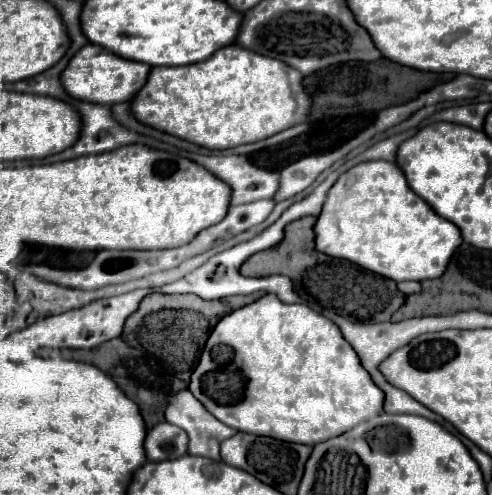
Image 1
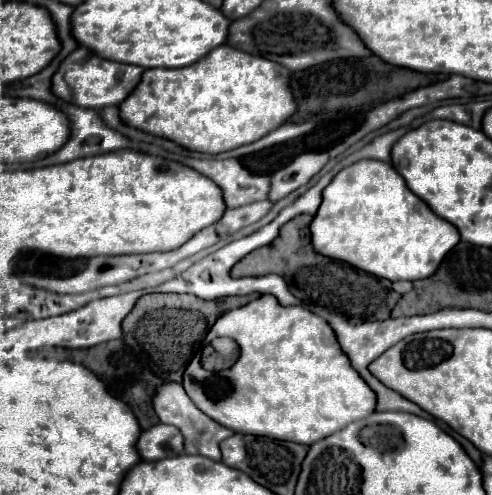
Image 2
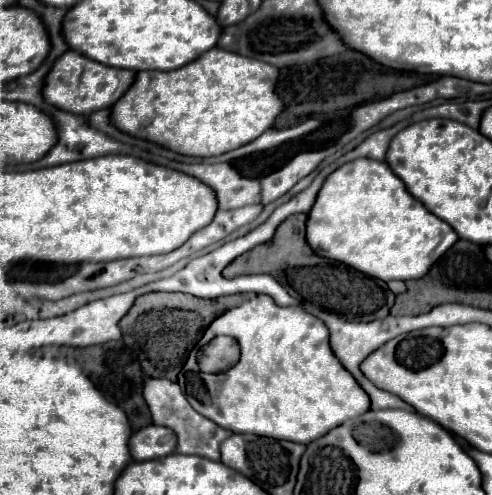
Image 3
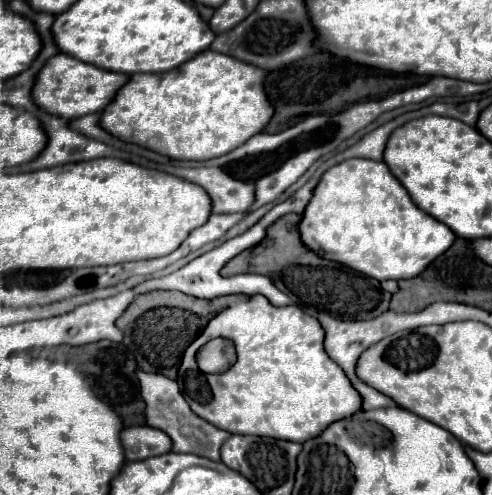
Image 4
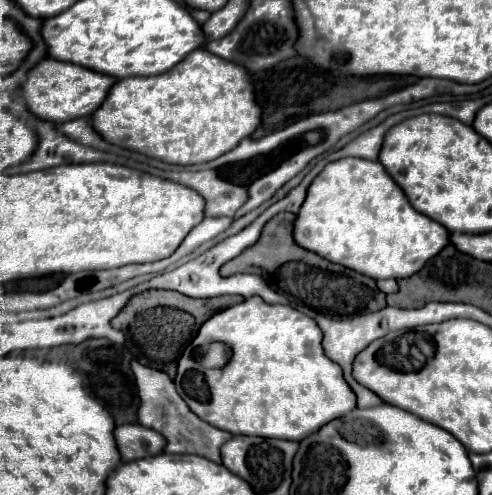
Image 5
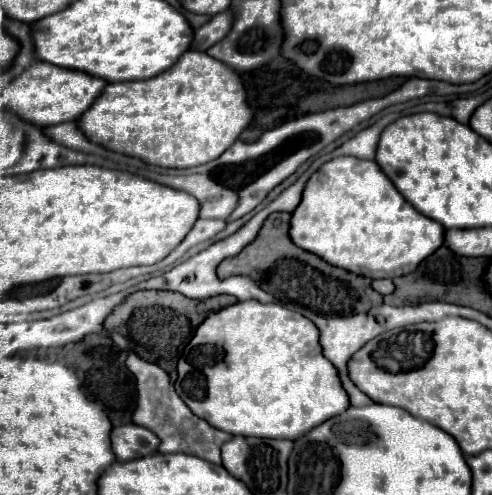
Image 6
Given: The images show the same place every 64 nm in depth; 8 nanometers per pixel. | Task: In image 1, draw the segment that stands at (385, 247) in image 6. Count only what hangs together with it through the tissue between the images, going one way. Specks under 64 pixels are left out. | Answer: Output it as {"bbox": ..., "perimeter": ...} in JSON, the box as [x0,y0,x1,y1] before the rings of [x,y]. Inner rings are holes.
{"bbox":[314,162,462,282],"perimeter":[[[362,162],[344,172],[328,190],[328,200],[314,232],[320,252],[350,260],[396,282],[422,282],[442,276],[462,244],[460,228],[438,216],[416,196],[394,162]]]}

